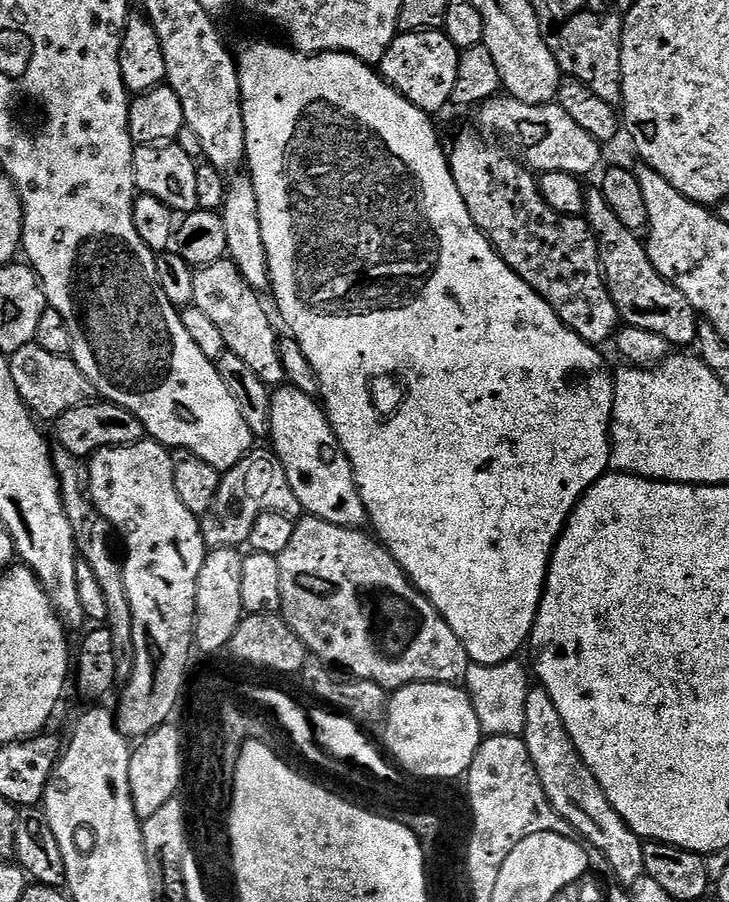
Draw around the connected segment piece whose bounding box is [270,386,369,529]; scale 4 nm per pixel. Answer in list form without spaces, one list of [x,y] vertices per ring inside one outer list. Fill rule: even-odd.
[[[291,386],[277,387],[270,402],[270,430],[271,451],[282,462],[304,512],[334,522],[334,526],[363,529],[369,523],[368,511],[360,497],[352,464],[317,397],[302,394],[302,390]]]

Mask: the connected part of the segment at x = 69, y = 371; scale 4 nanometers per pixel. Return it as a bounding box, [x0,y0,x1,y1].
[10,342,93,421]

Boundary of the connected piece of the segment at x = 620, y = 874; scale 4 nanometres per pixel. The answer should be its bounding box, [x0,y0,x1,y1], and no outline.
[522,687,645,886]

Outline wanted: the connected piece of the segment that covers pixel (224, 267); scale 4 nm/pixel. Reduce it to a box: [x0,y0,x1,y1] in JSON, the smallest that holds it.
[192,258,285,385]

